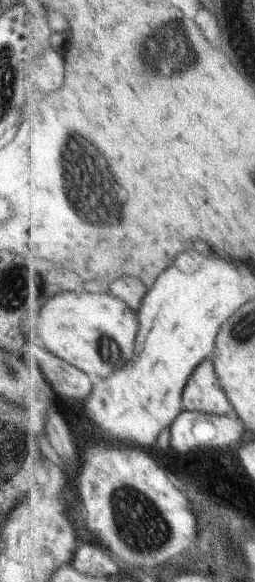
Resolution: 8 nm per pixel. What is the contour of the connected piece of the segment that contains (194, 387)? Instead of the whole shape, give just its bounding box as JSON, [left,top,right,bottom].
[186,361,236,418]

